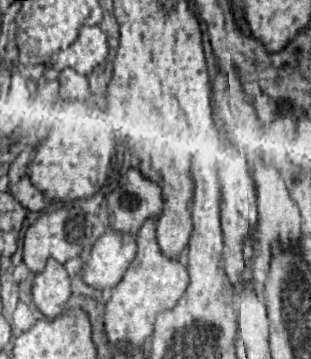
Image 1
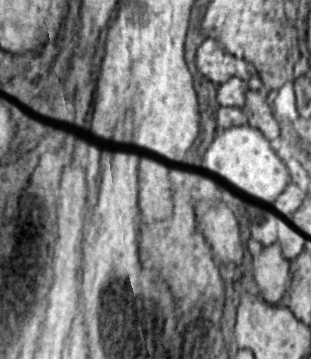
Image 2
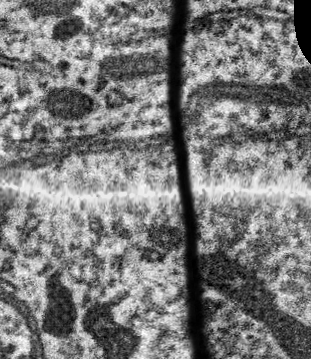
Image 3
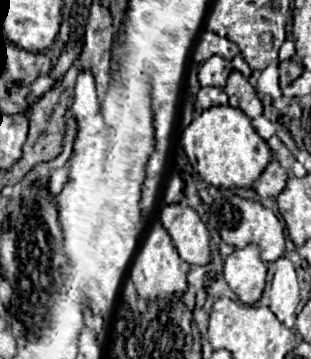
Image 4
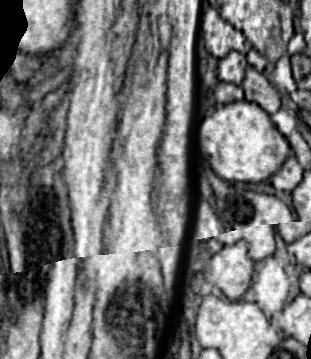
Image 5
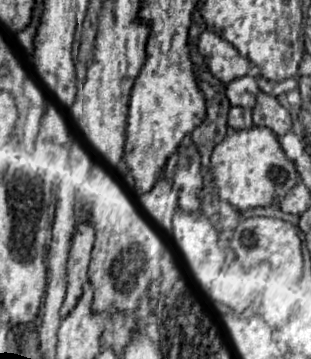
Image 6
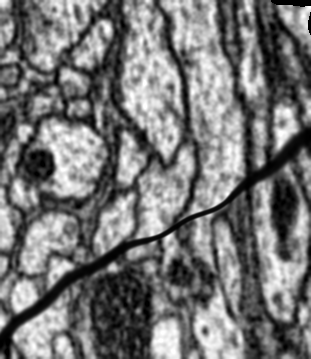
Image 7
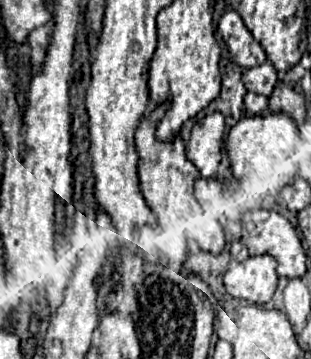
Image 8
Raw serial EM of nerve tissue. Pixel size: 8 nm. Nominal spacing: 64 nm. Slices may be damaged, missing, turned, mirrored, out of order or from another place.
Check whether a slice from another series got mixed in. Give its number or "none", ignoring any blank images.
3

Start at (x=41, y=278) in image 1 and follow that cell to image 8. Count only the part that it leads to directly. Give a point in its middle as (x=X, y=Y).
(x=254, y=279)

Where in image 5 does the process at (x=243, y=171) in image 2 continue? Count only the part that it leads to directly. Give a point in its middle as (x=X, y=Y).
(x=241, y=145)

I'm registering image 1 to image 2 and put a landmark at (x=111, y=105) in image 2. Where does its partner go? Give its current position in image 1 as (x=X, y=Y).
(x=192, y=93)

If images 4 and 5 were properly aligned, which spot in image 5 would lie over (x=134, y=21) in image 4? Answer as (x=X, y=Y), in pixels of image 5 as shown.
(x=150, y=25)

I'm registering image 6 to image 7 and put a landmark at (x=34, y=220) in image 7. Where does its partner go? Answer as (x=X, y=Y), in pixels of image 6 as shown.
(x=288, y=224)

